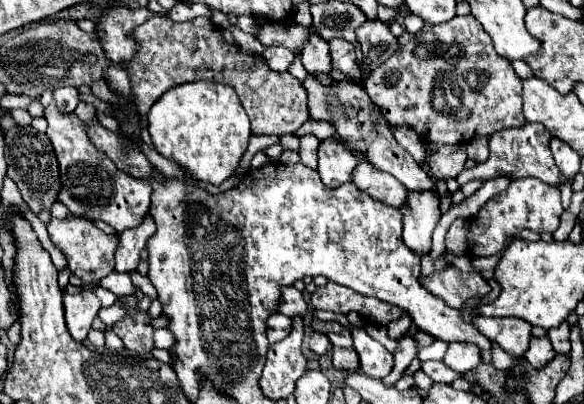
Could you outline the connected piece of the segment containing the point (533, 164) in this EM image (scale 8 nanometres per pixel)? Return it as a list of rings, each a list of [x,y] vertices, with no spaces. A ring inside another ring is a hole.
[[[525,123],[517,129],[505,129],[501,133],[493,133],[493,137],[489,137],[489,159],[469,171],[463,171],[463,175],[457,177],[457,183],[465,185],[471,179],[487,181],[493,179],[495,175],[507,175],[509,179],[537,177],[545,183],[561,185],[565,179],[557,171],[557,165],[549,153],[549,141],[551,141],[551,133],[537,123]]]

